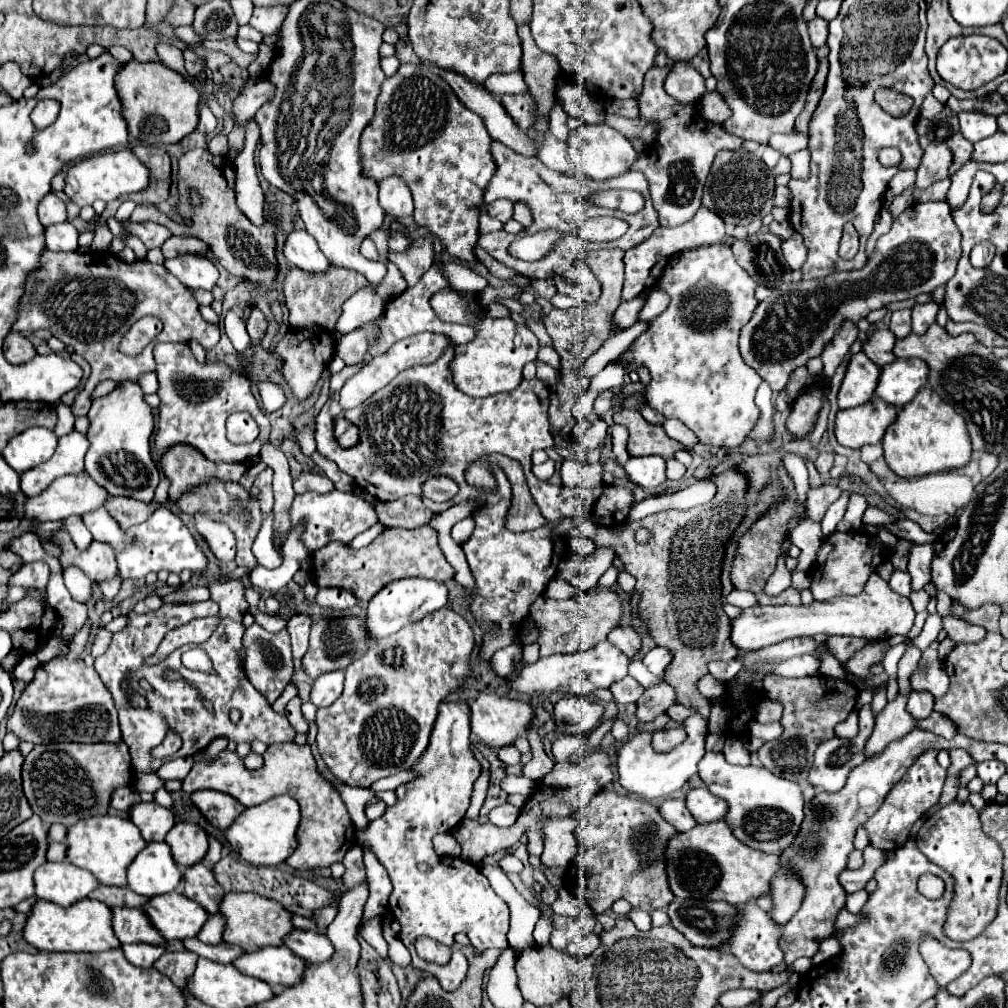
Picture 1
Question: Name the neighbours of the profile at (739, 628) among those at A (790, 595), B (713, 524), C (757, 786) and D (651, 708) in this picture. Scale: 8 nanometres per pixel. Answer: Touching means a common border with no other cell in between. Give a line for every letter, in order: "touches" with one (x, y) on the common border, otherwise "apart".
A: touches (780, 604)
B: touches (730, 638)
C: apart
D: apart

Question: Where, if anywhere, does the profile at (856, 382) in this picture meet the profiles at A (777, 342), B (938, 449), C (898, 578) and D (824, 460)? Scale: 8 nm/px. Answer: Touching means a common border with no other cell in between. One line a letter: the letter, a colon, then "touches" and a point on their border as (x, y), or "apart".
A: apart
B: apart
C: apart
D: apart

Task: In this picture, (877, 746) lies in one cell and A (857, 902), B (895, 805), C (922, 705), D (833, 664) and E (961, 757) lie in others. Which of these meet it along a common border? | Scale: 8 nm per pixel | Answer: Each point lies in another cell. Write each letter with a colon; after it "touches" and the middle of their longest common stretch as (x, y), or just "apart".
A: apart
B: apart
C: touches (908, 710)
D: apart
E: apart

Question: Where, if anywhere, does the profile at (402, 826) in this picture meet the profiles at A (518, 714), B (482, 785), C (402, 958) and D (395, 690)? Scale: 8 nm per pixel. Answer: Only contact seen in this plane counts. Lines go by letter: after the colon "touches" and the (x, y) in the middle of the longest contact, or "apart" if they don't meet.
A: touches (470, 727)
B: touches (472, 793)
C: touches (405, 948)
D: touches (430, 734)

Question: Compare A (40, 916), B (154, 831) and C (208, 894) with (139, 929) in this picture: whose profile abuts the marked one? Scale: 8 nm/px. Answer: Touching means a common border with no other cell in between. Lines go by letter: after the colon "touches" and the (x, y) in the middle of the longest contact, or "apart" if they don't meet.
A: touches (113, 929)
B: apart
C: apart

